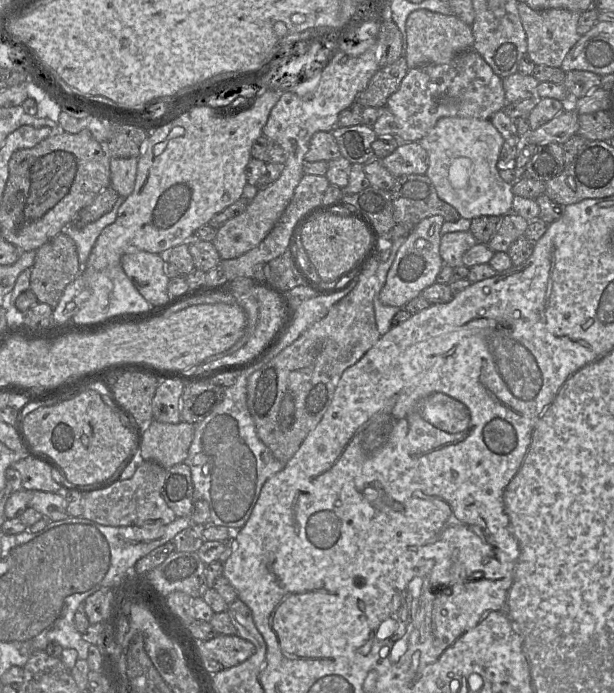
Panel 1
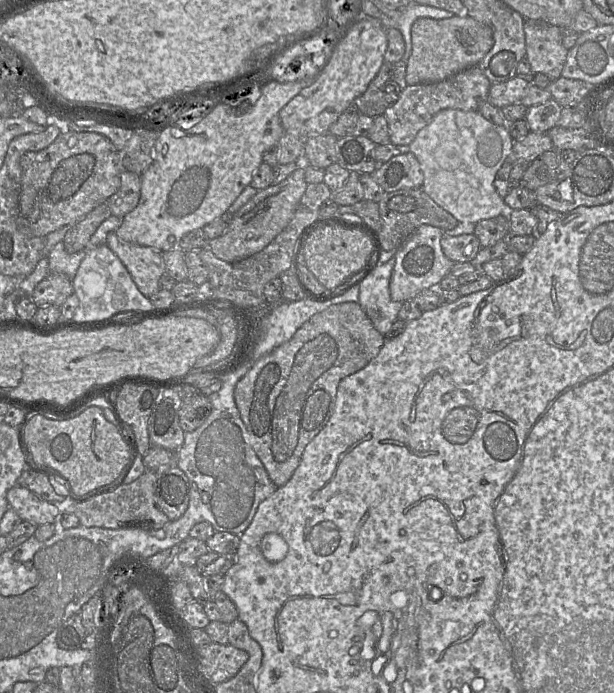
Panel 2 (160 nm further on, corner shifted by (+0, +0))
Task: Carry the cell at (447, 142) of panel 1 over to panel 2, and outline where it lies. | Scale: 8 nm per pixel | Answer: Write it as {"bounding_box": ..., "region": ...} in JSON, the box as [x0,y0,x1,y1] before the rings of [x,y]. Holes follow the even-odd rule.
{"bounding_box":[409,108,514,223],"region":[[[447,108],[439,111],[409,144],[424,175],[422,189],[459,222],[474,223],[507,214],[494,180],[511,154],[514,139],[505,126],[498,126],[478,111]]]}

